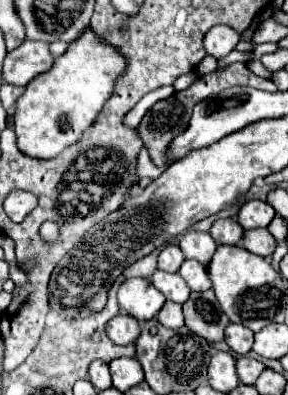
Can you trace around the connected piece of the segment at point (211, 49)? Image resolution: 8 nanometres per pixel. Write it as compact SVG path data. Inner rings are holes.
M215 25L207 35L205 35L205 49L211 57L215 59L223 59L225 55L229 55L235 45L239 43L241 35L235 33L231 27L227 25Z

